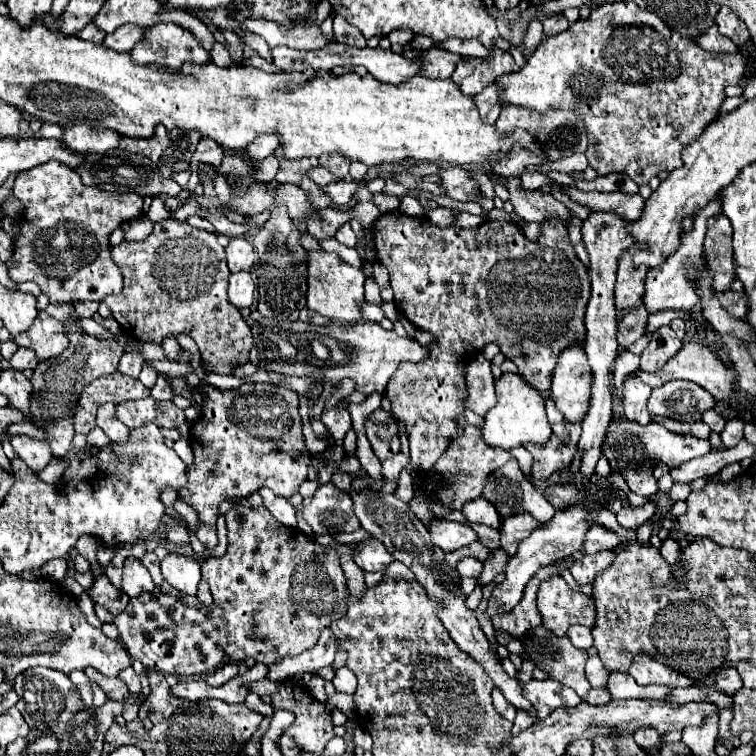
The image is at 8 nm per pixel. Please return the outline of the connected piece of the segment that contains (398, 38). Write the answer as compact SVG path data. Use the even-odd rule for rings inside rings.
M395 29L393 33L389 33L387 35L389 37L389 41L391 43L401 43L401 45L407 45L407 43L411 43L413 41L413 33L409 33L409 29Z

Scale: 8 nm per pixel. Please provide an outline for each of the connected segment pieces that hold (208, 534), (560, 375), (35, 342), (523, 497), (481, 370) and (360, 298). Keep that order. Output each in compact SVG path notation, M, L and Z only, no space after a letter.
M165 377L173 395L187 397L197 405L195 391L201 393L201 413L191 427L191 449L195 461L187 467L187 485L179 489L179 497L187 501L199 517L195 535L207 549L217 547L215 521L219 503L233 497L247 497L261 487L281 497L291 497L307 479L309 453L301 433L299 395L291 389L269 383L243 383L235 389L217 389L213 385L193 387L179 377Z
M569 345L569 349L559 355L551 383L551 397L565 415L565 421L575 423L585 417L591 397L591 379L593 375L589 373L583 345Z
M45 311L39 313L37 321L29 331L15 337L15 343L19 347L29 347L35 351L39 361L47 361L51 357L57 357L69 347L69 339L65 333L65 327Z
M517 459L507 461L505 467L495 469L487 477L483 497L497 507L501 517L531 513L537 521L543 523L555 513L545 495L529 479L525 479Z
M483 357L471 359L465 375L465 385L467 385L465 409L471 409L477 415L485 415L487 409L497 403L493 381L495 379L491 375L491 363Z
M309 251L309 291L307 291L307 307L317 311L319 315L341 321L341 323L355 323L361 321L361 305L365 303L363 285L365 275L361 269L353 269L351 265L343 263L335 253L317 253Z

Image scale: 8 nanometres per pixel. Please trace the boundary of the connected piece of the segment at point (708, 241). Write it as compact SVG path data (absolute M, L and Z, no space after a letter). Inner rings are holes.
M723 213L709 219L707 227L709 229L705 235L705 257L713 269L713 287L715 291L727 291L737 275L733 265L733 243L731 243L733 229Z

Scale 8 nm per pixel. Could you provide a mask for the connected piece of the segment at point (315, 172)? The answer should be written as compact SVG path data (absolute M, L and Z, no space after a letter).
M323 167L311 169L311 171L309 171L309 177L311 177L317 185L329 185L329 183L333 183L333 173L329 173L329 171L323 169Z

